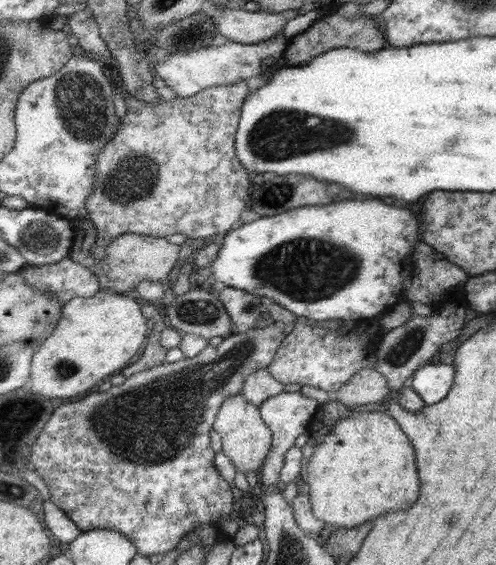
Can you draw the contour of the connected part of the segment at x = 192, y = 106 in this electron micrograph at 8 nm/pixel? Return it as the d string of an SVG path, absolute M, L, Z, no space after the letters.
M239 82L233 85L209 87L190 98L161 99L159 104L143 102L129 95L126 101L127 116L120 118L121 129L117 130L117 139L113 139L113 143L109 143L109 147L104 148L105 151L101 151L101 159L97 159L97 167L101 167L101 171L97 171L97 179L101 179L101 187L97 187L97 191L93 191L93 195L87 200L87 217L88 220L91 220L91 225L97 229L99 236L99 243L94 246L96 254L106 251L107 244L111 244L115 238L119 238L123 234L133 233L161 238L182 234L185 238L197 241L212 235L226 235L228 231L240 224L241 213L247 209L249 179L247 179L247 171L245 171L244 165L239 163L239 157L235 155L236 131L240 123L240 114L243 113L244 103L249 94L247 82Z

